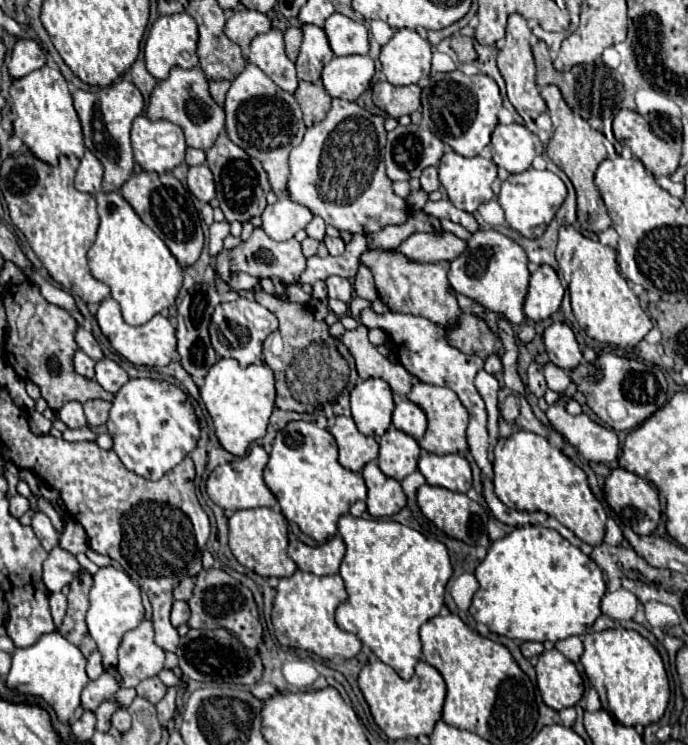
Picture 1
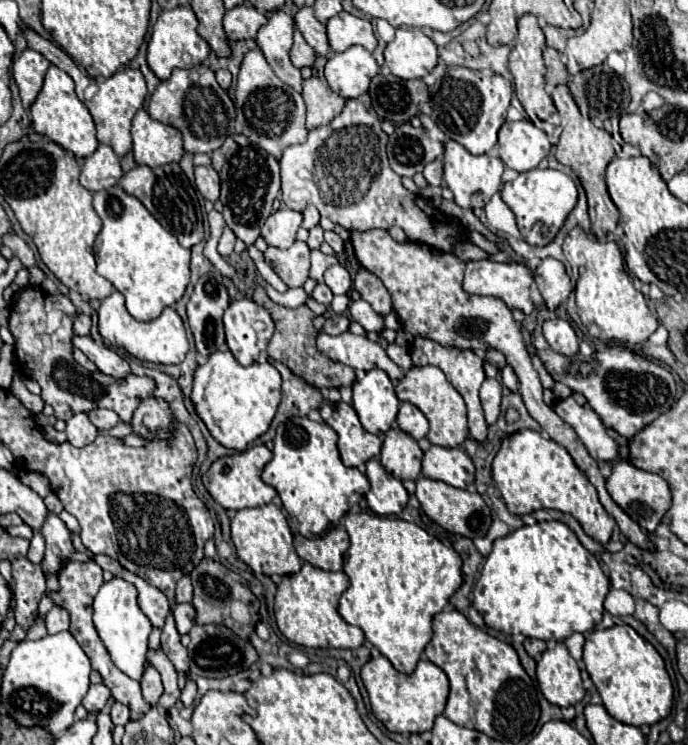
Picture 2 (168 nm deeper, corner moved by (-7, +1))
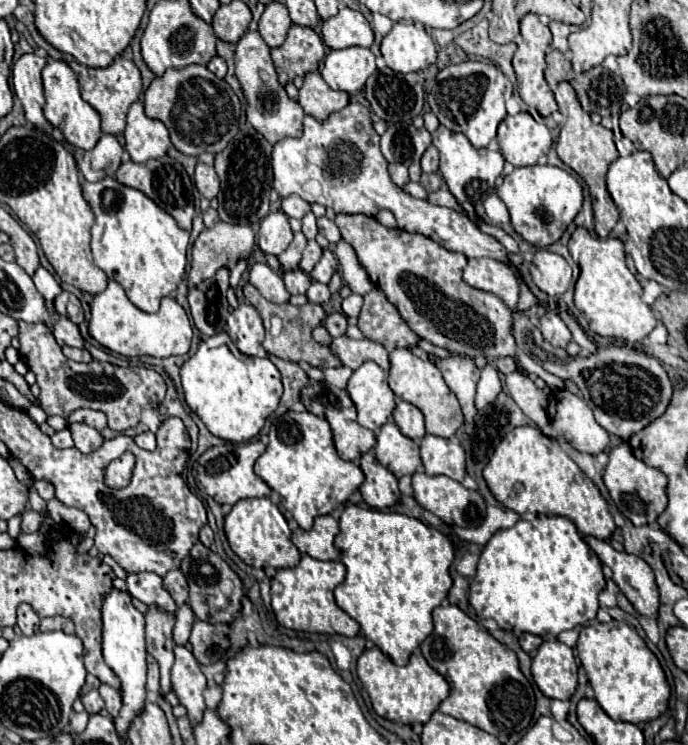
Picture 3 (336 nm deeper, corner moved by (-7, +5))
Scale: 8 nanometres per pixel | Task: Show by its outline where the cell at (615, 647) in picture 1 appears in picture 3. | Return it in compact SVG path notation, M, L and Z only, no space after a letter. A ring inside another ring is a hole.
M626 621L592 623L580 631L578 657L586 669L598 705L614 719L646 723L660 717L670 699L670 687L656 655Z

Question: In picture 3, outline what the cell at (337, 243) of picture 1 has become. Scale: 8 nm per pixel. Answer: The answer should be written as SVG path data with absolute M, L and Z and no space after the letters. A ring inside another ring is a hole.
M320 217L320 219L318 219L318 229L320 229L320 233L322 233L332 245L336 245L336 243L342 239L336 223L330 221L330 219L326 219L326 217Z

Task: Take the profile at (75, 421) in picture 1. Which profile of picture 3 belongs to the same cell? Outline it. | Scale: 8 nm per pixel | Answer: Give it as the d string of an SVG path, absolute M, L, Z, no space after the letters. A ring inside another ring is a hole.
M70 423L68 425L70 433L72 433L72 439L74 439L74 445L76 449L80 449L82 453L90 453L94 449L98 449L102 445L102 435L90 427L90 425L82 425L82 423Z

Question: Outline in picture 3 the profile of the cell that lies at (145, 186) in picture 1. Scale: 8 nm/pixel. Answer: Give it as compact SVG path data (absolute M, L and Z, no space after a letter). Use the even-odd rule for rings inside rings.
M162 157L162 159L150 159L146 163L134 163L134 161L128 161L128 163L122 163L118 173L116 173L116 179L126 185L126 187L132 187L132 189L138 189L142 191L146 197L150 197L162 211L166 211L168 215L172 215L178 223L180 229L184 231L190 231L192 229L192 219L194 219L194 197L192 197L192 181L186 173L186 169L172 157Z

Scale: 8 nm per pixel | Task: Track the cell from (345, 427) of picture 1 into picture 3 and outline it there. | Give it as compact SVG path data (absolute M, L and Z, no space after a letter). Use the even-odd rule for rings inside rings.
M310 381L308 387L302 389L300 393L300 399L302 403L306 405L306 409L318 417L324 417L330 427L332 427L332 433L334 433L334 445L336 445L336 451L338 455L344 459L344 461L356 461L362 457L362 453L370 451L374 445L376 445L376 435L370 431L370 429L364 429L362 425L358 425L356 421L356 409L354 409L354 403L352 399L348 397L346 391L334 387L334 385L328 385L328 383L316 383L316 381Z

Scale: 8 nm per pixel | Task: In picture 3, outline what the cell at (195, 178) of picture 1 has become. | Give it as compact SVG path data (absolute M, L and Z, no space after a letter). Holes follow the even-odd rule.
M198 163L196 165L196 175L194 175L194 183L198 187L198 191L212 199L218 195L220 191L220 181L218 181L218 175L214 171L214 165L204 165L204 163Z

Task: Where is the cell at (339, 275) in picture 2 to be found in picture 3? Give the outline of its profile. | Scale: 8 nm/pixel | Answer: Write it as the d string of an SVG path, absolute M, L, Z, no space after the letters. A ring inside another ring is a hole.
M326 249L324 255L322 255L322 259L320 259L318 265L314 267L314 271L310 273L310 277L312 277L314 281L320 281L320 283L330 283L332 275L334 275L336 271L338 271L338 259Z

